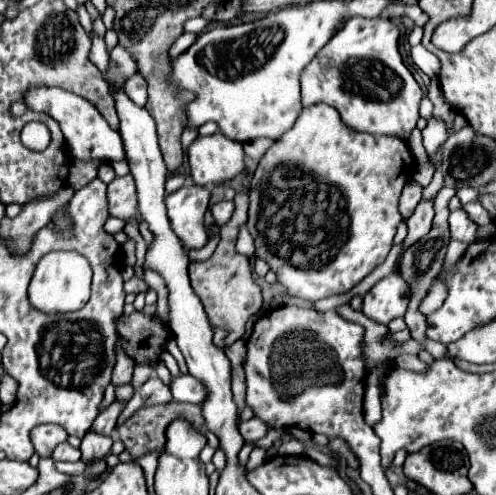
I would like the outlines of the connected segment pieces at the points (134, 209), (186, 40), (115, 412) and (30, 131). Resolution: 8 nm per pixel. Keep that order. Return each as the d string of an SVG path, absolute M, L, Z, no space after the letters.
M130 174L122 178L114 178L108 184L108 204L110 204L110 216L122 218L124 222L128 222L132 216L140 216L136 186Z
M184 32L178 40L176 40L176 44L170 48L170 56L180 56L180 54L184 54L194 42L196 42L196 38L198 38L198 34L194 34L194 32Z
M112 402L106 410L102 410L102 412L98 414L98 418L96 418L94 424L92 424L92 430L98 432L98 434L104 434L104 436L114 436L116 420L118 420L122 408L124 408L124 404Z
M30 122L22 130L22 142L28 148L46 148L50 144L50 132L40 122Z

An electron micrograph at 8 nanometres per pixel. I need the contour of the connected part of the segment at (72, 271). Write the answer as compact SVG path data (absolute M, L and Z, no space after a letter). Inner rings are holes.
M50 252L46 254L32 276L28 298L30 304L34 304L38 310L46 312L74 312L80 310L88 298L90 298L90 280L92 280L92 268L90 262L78 254L78 252Z

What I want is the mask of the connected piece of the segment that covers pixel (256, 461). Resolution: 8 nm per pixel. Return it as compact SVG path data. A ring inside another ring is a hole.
M255 447L251 452L250 458L246 465L247 472L253 470L254 468L257 468L258 466L260 466L260 464L264 463L264 458L266 458L266 451L262 448Z

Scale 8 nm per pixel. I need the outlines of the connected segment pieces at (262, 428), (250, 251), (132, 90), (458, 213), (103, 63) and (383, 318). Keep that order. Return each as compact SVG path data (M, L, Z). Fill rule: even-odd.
M252 418L248 422L240 422L238 430L240 430L240 434L242 434L242 438L246 442L256 442L256 440L260 440L268 432L268 426L262 420Z
M240 226L240 230L238 230L238 244L236 244L236 250L238 250L240 254L248 256L248 258L254 256L254 240L252 240L252 236L250 236L250 232L248 232L246 226Z
M134 74L132 78L126 80L124 92L134 104L138 104L138 106L146 104L146 80L140 74Z
M460 208L450 214L450 236L452 240L460 240L466 244L472 244L476 240L478 226L468 218L468 214Z
M92 36L90 60L92 60L92 64L94 64L94 66L96 66L100 72L106 72L106 70L108 70L108 66L110 66L110 54L108 54L108 50L106 50L104 38Z
M398 272L376 282L362 300L362 314L378 324L388 324L390 320L404 316L410 302L408 284Z

